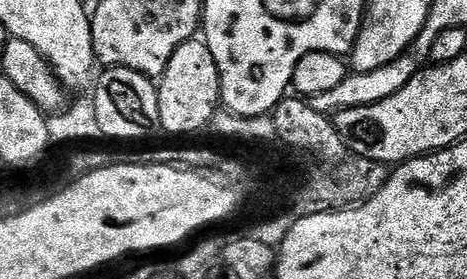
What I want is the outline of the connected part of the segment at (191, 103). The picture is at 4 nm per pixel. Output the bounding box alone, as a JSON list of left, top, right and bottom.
[157,38,222,135]

